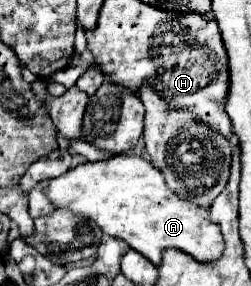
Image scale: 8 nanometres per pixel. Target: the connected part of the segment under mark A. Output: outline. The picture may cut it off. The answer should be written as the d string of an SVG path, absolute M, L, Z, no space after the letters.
M117 154L107 160L79 164L51 178L43 192L57 210L69 210L87 220L95 220L105 234L125 240L155 266L159 266L165 248L179 248L199 262L215 260L223 252L221 230L207 218L209 208L181 200L167 188L159 170L139 156Z

